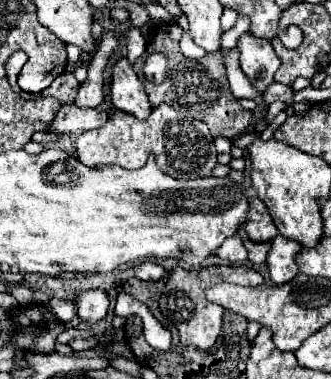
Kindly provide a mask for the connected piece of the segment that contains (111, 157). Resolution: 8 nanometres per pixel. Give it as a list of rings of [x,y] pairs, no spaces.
[[[166,103],[154,107],[150,117],[144,121],[120,109],[108,109],[108,121],[102,127],[84,131],[76,139],[76,157],[88,167],[116,163],[124,169],[140,169],[146,165],[150,155],[154,155],[162,173],[174,175],[176,179],[196,179],[212,173],[218,153],[206,123],[192,117],[182,117]]]

